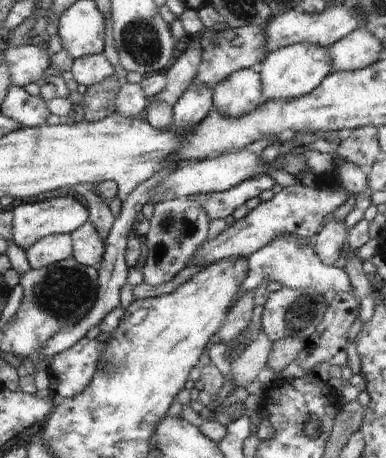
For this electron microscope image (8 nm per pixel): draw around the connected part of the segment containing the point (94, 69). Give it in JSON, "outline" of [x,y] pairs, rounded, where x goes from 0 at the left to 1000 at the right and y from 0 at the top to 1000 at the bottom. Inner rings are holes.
{"outline":[[[259,116],[228,120],[192,131],[187,162],[197,179],[220,190],[264,179],[272,170],[295,166],[295,148],[277,127]]]}

